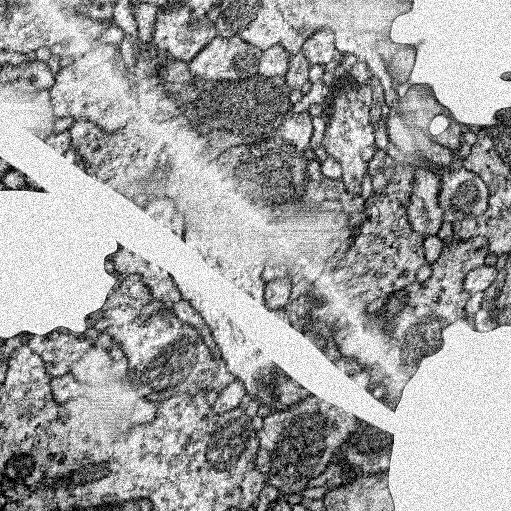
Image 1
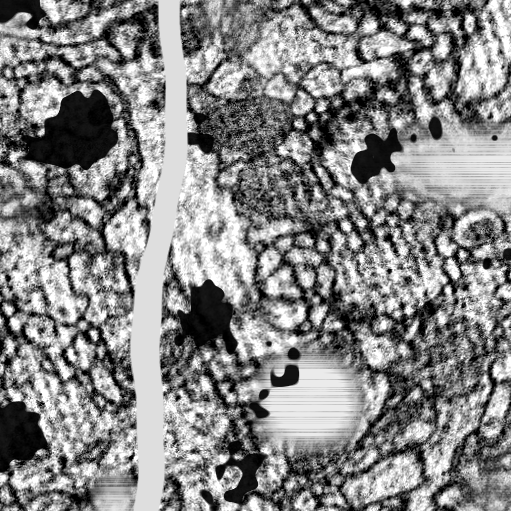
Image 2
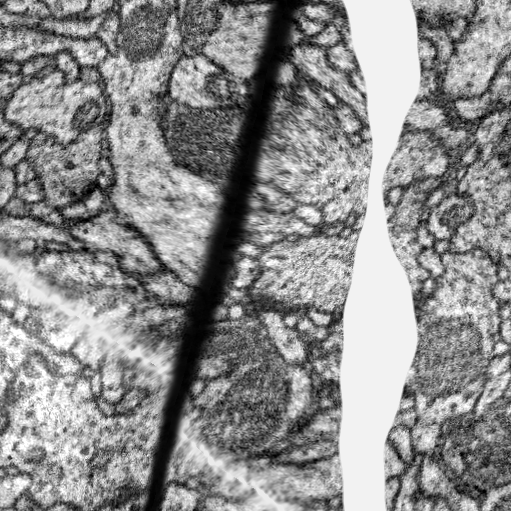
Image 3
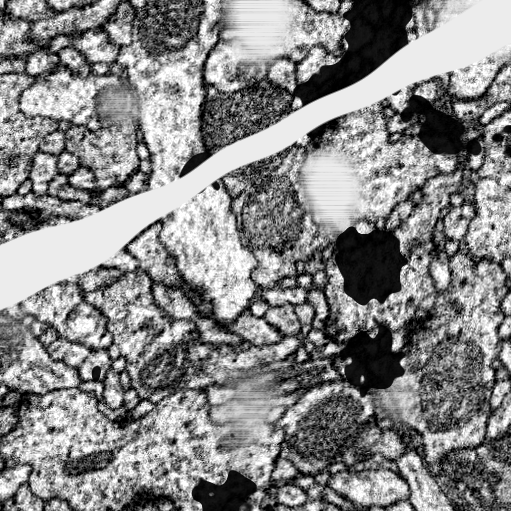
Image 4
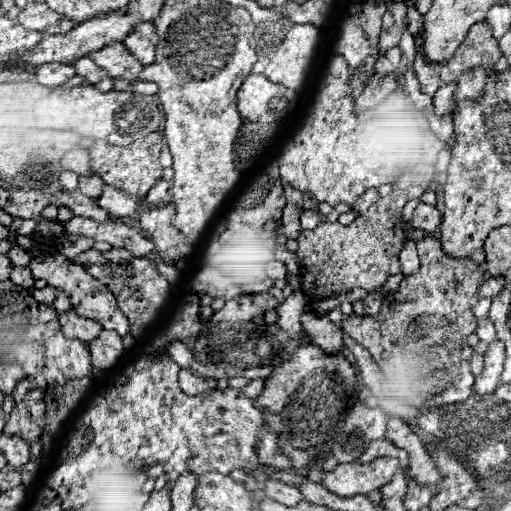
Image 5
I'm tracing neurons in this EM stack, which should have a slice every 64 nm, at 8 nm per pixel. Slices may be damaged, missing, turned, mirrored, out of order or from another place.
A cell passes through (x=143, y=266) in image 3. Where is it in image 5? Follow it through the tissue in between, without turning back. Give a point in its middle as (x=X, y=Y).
(x=159, y=223)

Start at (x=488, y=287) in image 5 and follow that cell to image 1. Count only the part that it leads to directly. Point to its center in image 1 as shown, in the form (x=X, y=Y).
(x=481, y=279)

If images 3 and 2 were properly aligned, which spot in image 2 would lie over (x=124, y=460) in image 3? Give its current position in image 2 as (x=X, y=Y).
(x=123, y=451)

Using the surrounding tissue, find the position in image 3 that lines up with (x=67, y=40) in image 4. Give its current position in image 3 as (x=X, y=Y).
(x=64, y=40)

